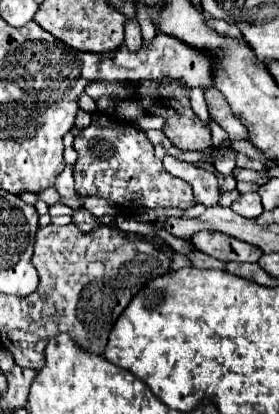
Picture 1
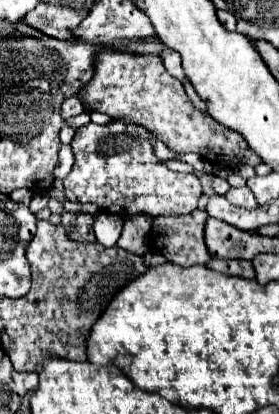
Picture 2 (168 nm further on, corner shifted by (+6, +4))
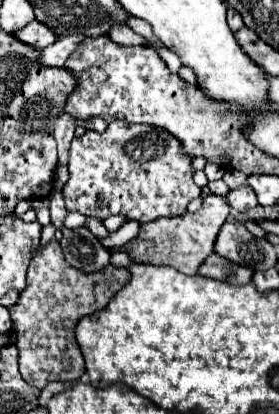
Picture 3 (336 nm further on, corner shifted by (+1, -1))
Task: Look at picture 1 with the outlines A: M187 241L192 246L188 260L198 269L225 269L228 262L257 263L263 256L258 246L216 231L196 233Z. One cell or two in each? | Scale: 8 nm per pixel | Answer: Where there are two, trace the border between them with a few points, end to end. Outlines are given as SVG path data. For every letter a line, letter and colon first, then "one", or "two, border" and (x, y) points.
A: two, border (191, 239), (191, 242), (198, 249), (225, 263)

